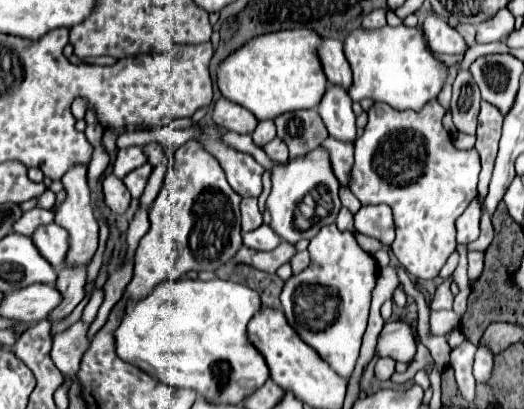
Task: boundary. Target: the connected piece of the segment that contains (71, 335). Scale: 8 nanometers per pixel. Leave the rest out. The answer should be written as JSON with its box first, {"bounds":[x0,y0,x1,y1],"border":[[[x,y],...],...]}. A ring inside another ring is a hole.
{"bounds":[52,320,92,378],"border":[[[78,320],[68,330],[54,336],[52,360],[62,374],[76,378],[76,372],[82,362],[82,354],[90,348],[90,342],[92,342],[88,338],[88,328],[90,326],[86,322]]]}

